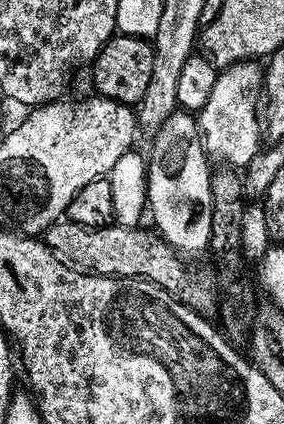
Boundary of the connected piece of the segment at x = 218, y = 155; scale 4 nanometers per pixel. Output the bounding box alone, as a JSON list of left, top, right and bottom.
[197,60,264,168]

